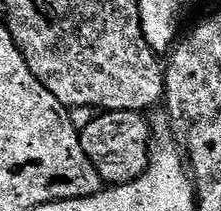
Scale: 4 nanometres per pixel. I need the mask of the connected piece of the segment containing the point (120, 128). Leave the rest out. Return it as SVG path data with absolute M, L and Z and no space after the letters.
M103 111L80 133L84 153L88 153L88 161L96 165L103 184L130 183L146 172L152 150L152 127L146 118L136 111Z

